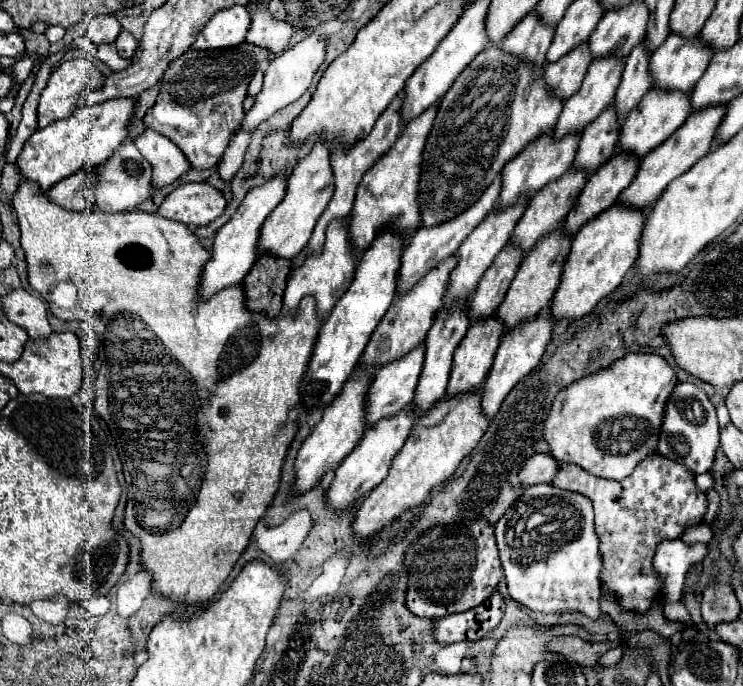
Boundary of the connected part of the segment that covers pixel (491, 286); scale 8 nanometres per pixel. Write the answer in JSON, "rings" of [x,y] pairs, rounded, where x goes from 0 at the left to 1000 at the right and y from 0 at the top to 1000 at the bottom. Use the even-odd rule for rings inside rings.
{"rings":[[[684,356],[670,367],[668,379],[662,382],[662,391],[651,397],[641,426],[633,434],[635,469],[659,461],[662,452],[673,446],[673,437],[678,437],[678,426],[686,420],[689,402],[694,399],[700,382],[703,382],[700,367],[694,367],[694,362],[684,362]]]}

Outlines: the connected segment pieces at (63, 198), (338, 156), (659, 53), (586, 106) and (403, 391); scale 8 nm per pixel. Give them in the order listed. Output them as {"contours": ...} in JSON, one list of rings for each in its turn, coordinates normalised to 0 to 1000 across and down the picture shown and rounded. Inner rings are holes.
{"contours":[[[[113,248],[81,262],[65,277],[65,289],[78,297],[81,303],[100,306],[100,309],[113,309],[118,306],[116,289],[113,289],[113,274],[116,274],[116,259],[121,259]]],[[[533,140],[533,146],[528,146],[528,152],[522,152],[522,157],[514,163],[511,175],[506,175],[501,192],[495,198],[490,198],[490,204],[479,204],[479,210],[474,210],[474,216],[468,216],[468,222],[452,222],[452,216],[447,216],[447,248],[450,248],[450,265],[452,265],[452,274],[450,274],[450,286],[441,297],[441,303],[436,306],[436,312],[431,315],[425,332],[423,332],[423,341],[412,359],[412,364],[398,373],[393,379],[393,394],[398,394],[409,376],[415,370],[431,370],[433,367],[433,359],[436,359],[436,338],[439,338],[439,329],[450,321],[450,318],[466,318],[474,306],[474,297],[476,297],[476,289],[479,289],[479,274],[490,257],[490,251],[511,230],[522,222],[522,216],[533,207],[533,201],[538,198],[538,140]]],[[[902,47],[902,52],[883,70],[875,85],[880,125],[929,134],[945,114],[950,96],[958,87],[953,70],[937,64],[937,52],[921,55]]],[[[799,87],[794,93],[781,131],[759,149],[756,166],[754,166],[751,181],[746,187],[748,201],[756,201],[756,198],[775,192],[775,190],[783,190],[805,172],[805,166],[824,149],[824,134],[829,134],[829,122],[834,122],[834,99],[840,99],[840,93],[829,93],[829,87]]],[[[571,499],[565,504],[560,504],[555,513],[544,516],[538,525],[522,528],[517,531],[517,536],[511,536],[506,542],[506,551],[498,563],[495,571],[495,586],[493,586],[493,601],[495,601],[495,624],[503,621],[509,612],[530,606],[533,601],[538,601],[549,586],[555,586],[555,571],[560,571],[560,554],[565,551],[565,536],[571,534]]]]}

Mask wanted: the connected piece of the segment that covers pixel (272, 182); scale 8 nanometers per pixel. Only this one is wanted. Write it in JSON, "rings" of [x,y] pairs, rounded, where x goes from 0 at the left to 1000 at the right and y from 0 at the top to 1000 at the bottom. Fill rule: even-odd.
{"rings":[[[380,251],[380,254],[366,257],[361,265],[334,277],[334,283],[326,292],[326,297],[320,300],[318,312],[291,341],[285,376],[277,382],[272,408],[269,408],[269,431],[272,434],[283,434],[285,429],[291,429],[312,414],[323,414],[328,408],[331,397],[339,391],[339,385],[347,376],[347,344],[353,335],[353,327],[355,327],[358,315],[371,303],[371,297],[377,297],[377,289],[382,286],[385,271],[388,271],[388,254]]]}

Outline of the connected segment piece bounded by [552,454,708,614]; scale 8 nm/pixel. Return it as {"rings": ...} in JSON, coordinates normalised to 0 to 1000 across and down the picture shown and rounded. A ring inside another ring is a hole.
{"rings":[[[888,662],[864,671],[856,685],[834,703],[802,697],[773,676],[754,676],[743,708],[781,717],[797,729],[799,770],[810,810],[808,854],[821,860],[840,889],[869,895],[888,872],[888,840],[878,831],[883,793],[888,793],[888,787],[918,784],[923,770],[945,764],[953,743],[953,726],[939,714],[934,697],[937,691],[926,688],[926,682]]]}

